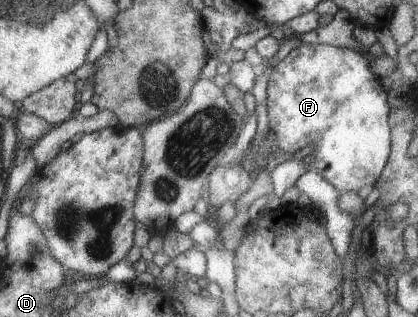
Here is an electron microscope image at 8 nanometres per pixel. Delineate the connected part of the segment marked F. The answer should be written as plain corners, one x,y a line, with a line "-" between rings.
307,43
299,45
294,49
291,49
285,57
275,65
270,76
268,77
268,83
266,87
266,112
268,114
268,128
274,132
277,146
281,151
289,152
289,154
296,153
298,150
307,148
307,153
314,156
311,164
311,170
317,171
337,192
342,193
345,191
353,191
354,193
361,193
361,196
370,189
373,188
377,182
377,177
381,174
385,163
387,162
390,153
390,124
388,122
388,116
390,115
390,109
386,98
387,93
382,89
382,86
378,83
378,79
373,76
373,73
369,70
369,60
364,57
363,53
351,50
348,48
335,47
325,43
311,44

